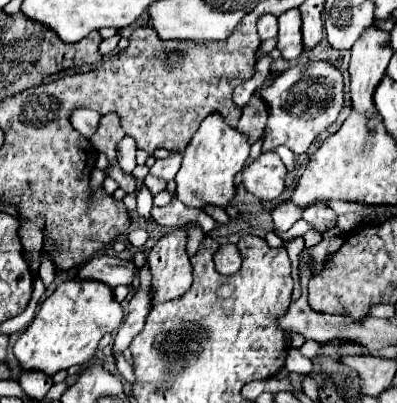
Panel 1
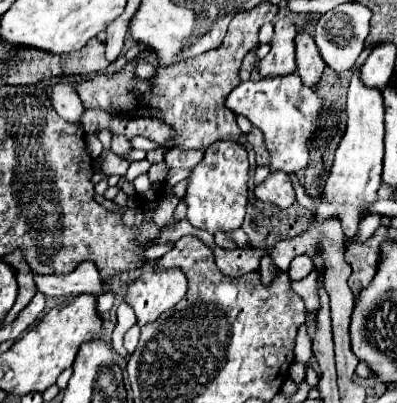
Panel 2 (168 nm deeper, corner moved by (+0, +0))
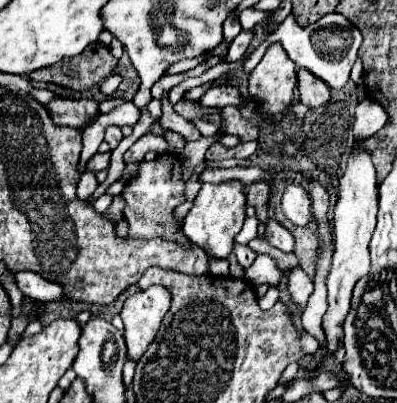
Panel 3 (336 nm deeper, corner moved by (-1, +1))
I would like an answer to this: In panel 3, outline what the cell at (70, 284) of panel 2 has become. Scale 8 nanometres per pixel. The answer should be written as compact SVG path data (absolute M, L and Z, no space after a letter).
M16 272L16 284L22 290L24 296L28 296L30 300L38 300L38 302L52 302L52 300L62 300L64 290L62 286L44 280L40 274L36 272Z

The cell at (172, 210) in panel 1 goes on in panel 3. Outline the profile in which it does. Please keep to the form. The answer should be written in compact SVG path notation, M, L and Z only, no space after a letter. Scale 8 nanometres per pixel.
M234 244L234 254L236 254L238 264L240 264L242 268L250 268L250 266L252 266L252 262L256 260L256 256L258 256L252 248L242 246L242 244Z

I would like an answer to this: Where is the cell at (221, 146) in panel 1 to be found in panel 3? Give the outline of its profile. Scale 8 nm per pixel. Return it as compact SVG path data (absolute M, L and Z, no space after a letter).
M224 182L224 184L204 184L200 194L194 200L192 210L184 218L184 234L192 244L200 246L210 258L228 258L234 246L234 236L240 232L246 214L246 196L244 186L240 182Z

